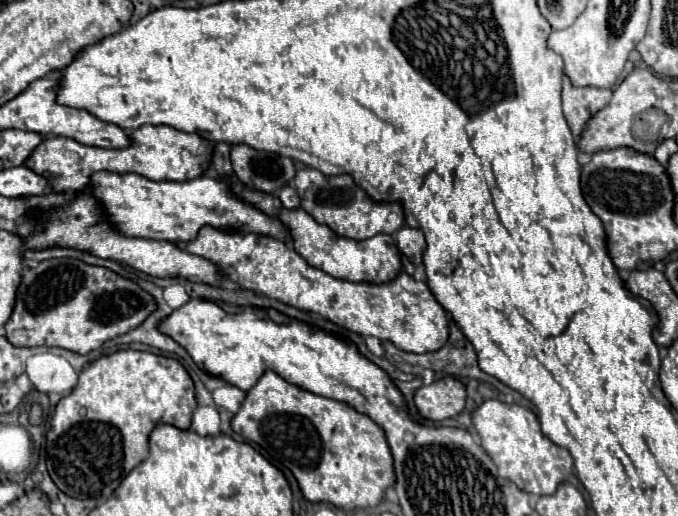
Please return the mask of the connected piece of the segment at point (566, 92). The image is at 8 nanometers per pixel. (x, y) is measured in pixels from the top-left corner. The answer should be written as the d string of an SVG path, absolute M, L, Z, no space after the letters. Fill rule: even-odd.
M563 78L563 114L575 142L581 140L591 116L609 104L611 94L611 90L601 88L575 88L567 78Z

